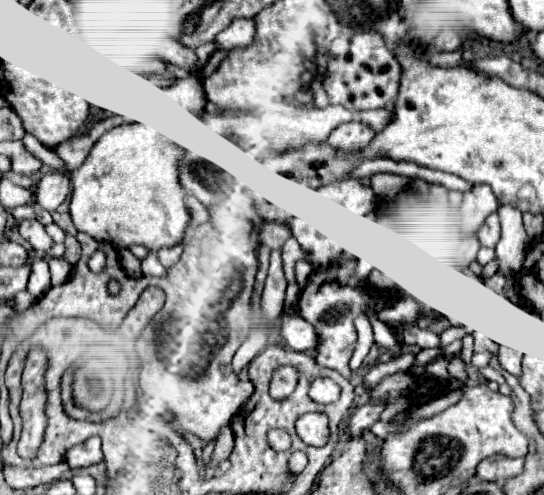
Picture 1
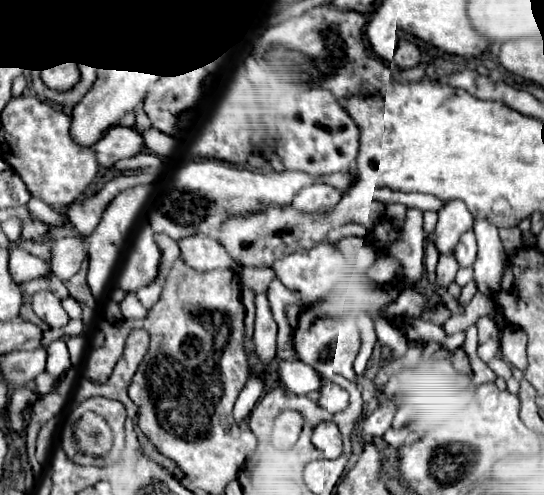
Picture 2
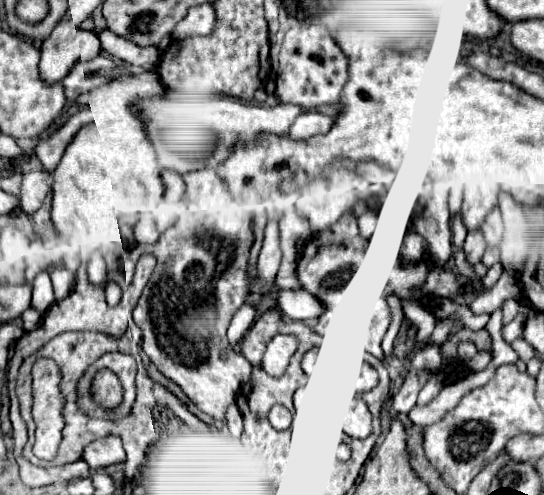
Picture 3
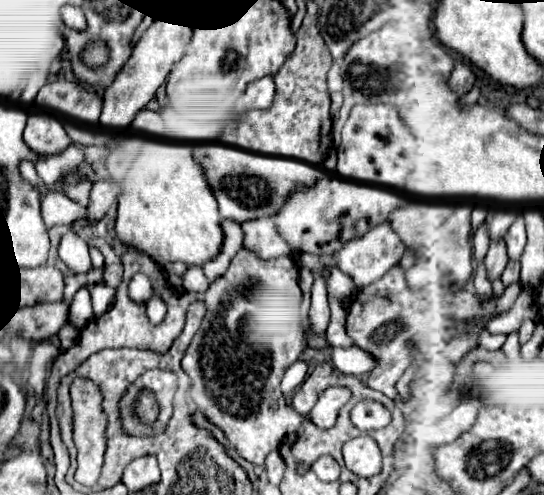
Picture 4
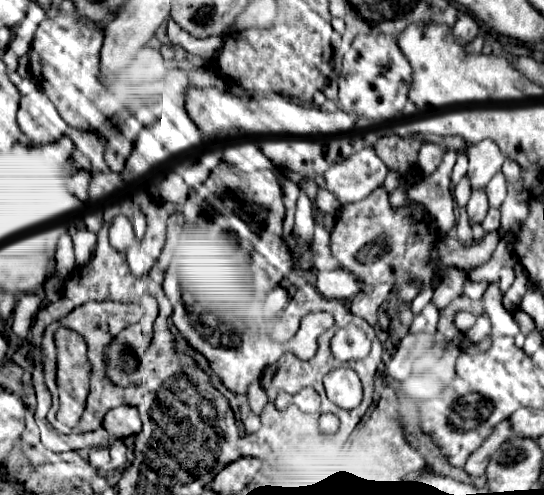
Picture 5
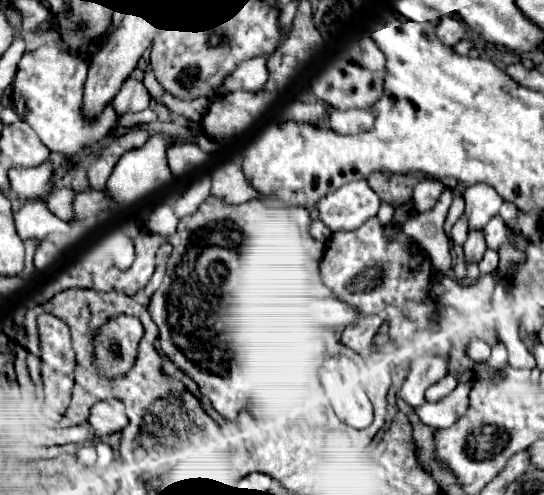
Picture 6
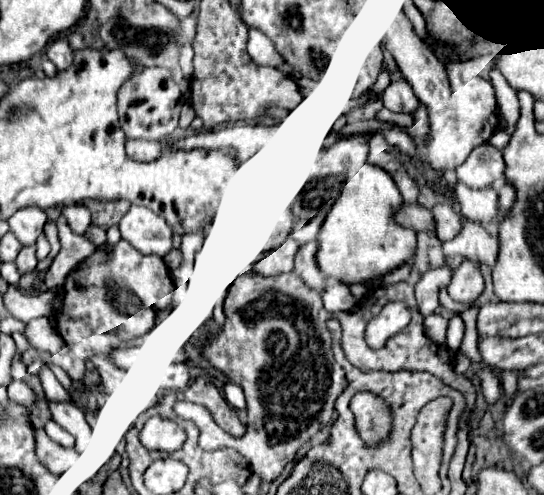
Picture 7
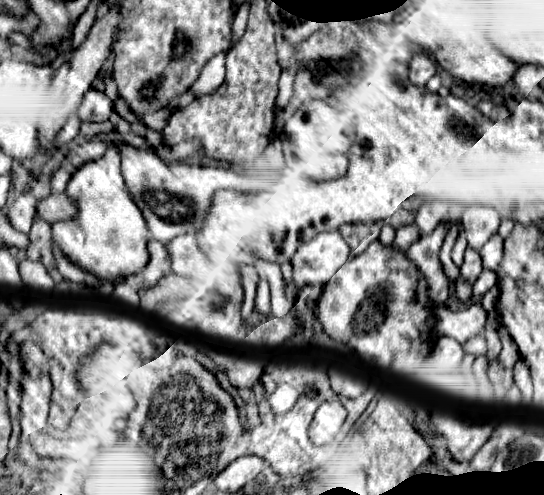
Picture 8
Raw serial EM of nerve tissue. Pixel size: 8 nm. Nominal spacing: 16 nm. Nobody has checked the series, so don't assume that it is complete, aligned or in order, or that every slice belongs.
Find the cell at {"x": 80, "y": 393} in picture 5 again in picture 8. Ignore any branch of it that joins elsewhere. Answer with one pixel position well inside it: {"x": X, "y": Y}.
{"x": 35, "y": 394}

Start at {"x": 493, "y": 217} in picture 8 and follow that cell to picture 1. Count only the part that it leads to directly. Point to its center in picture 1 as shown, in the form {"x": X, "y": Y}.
{"x": 480, "y": 203}

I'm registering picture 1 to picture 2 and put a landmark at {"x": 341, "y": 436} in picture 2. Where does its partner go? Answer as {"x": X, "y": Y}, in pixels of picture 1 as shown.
{"x": 330, "y": 427}

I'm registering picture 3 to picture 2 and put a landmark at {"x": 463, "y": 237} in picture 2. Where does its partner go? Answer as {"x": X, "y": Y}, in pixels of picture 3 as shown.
{"x": 489, "y": 217}

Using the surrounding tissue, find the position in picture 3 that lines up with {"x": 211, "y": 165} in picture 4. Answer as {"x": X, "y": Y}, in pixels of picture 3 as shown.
{"x": 147, "y": 117}

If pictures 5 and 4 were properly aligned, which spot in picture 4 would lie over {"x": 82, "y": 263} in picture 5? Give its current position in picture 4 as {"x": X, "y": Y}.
{"x": 99, "y": 313}

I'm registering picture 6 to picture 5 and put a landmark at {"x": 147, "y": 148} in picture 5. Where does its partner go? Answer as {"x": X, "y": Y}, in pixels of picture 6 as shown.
{"x": 128, "y": 168}

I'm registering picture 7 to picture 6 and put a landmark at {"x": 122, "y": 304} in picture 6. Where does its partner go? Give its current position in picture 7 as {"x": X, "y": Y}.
{"x": 372, "y": 381}

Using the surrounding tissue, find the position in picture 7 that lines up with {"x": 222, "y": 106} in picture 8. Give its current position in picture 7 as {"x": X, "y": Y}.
{"x": 244, "y": 75}

